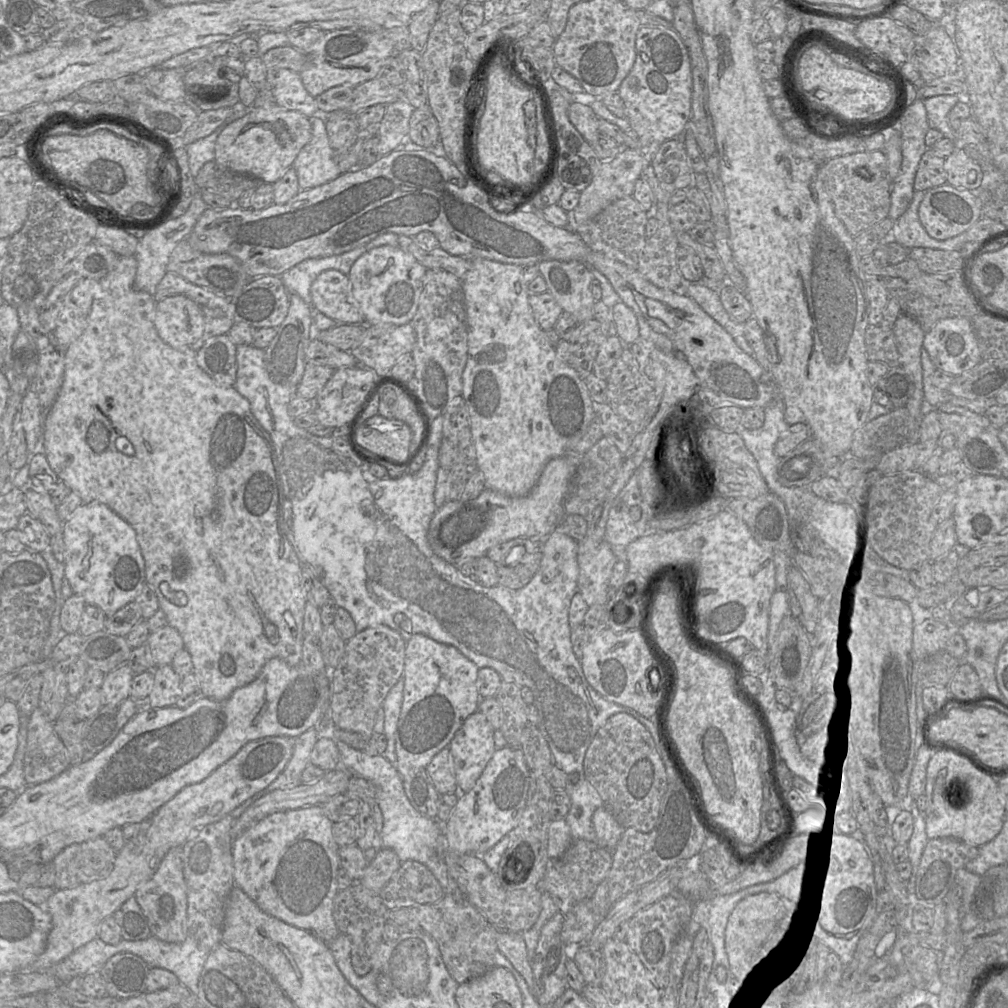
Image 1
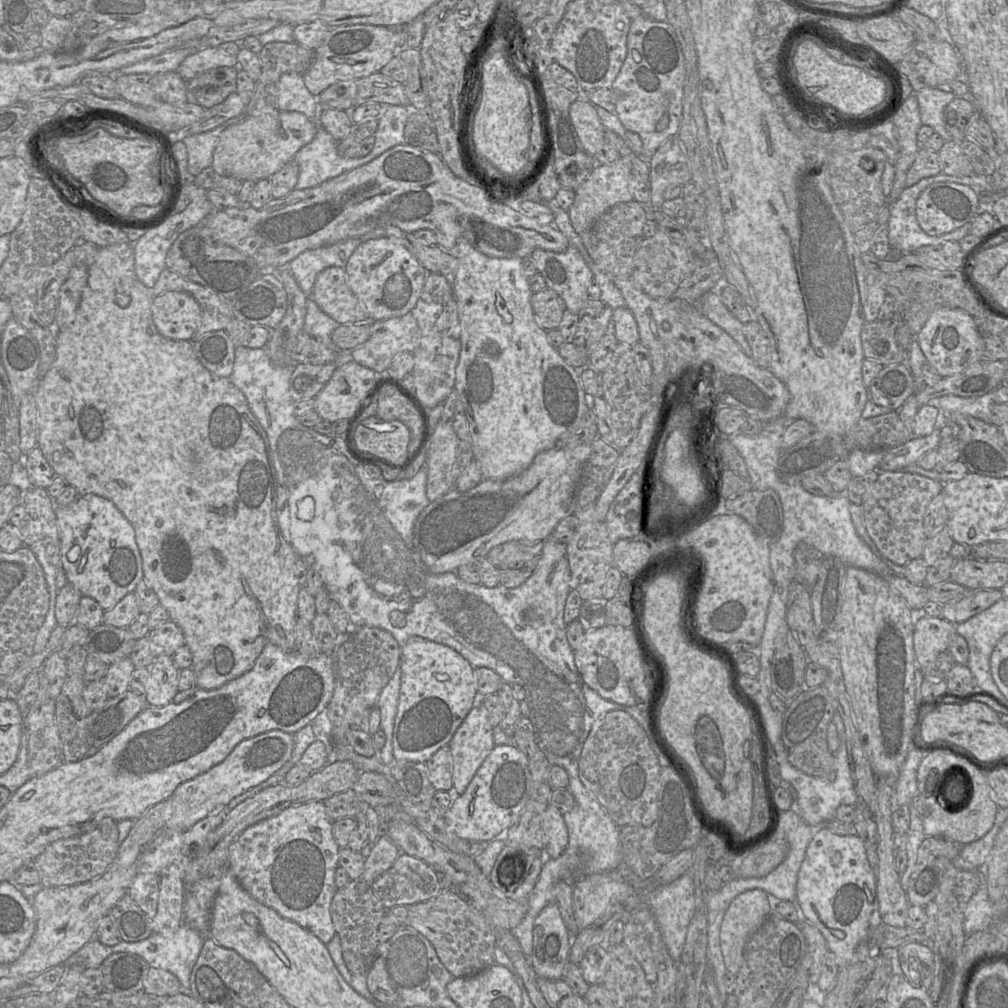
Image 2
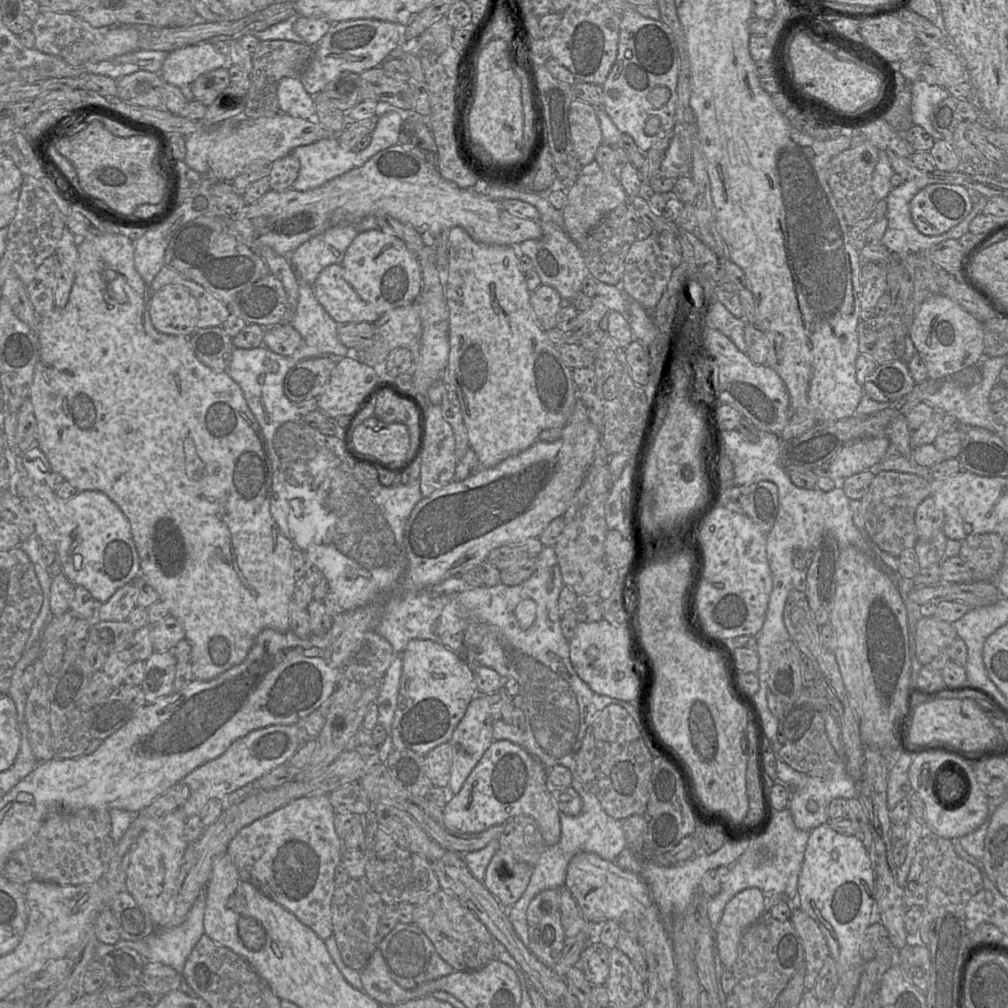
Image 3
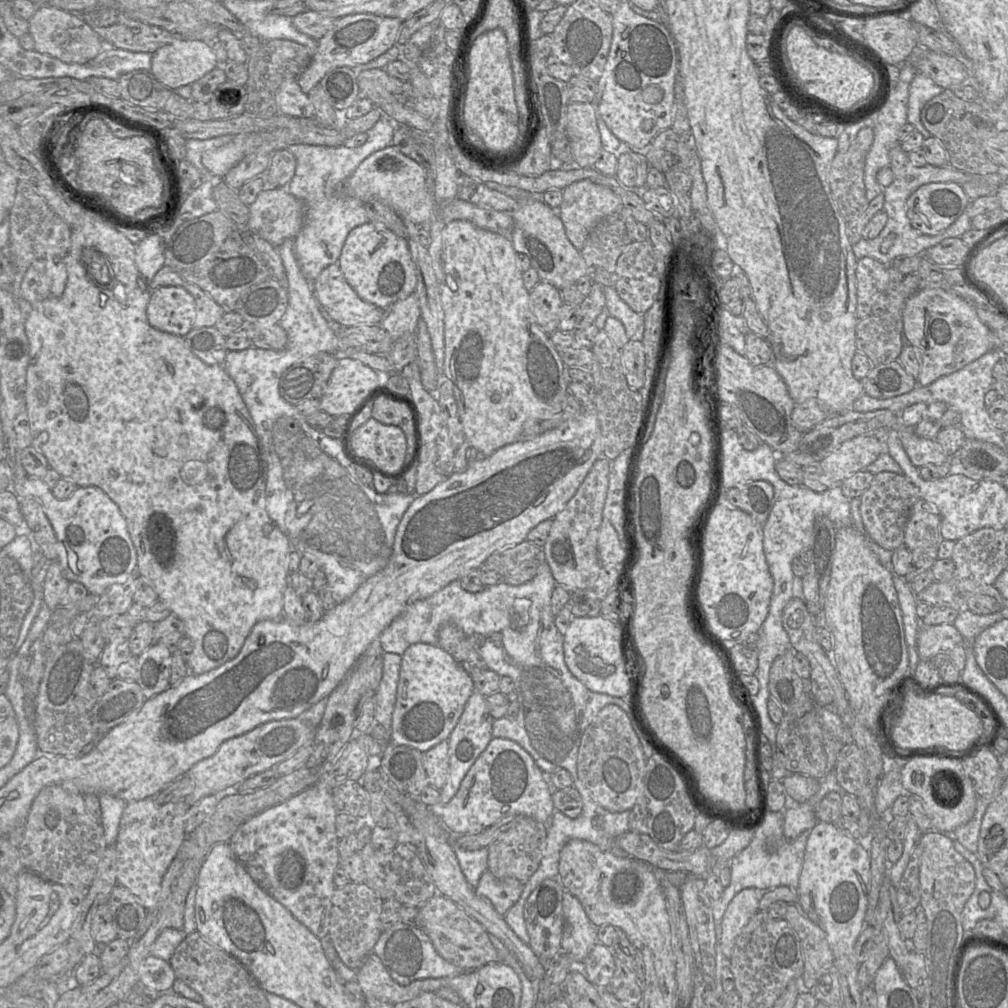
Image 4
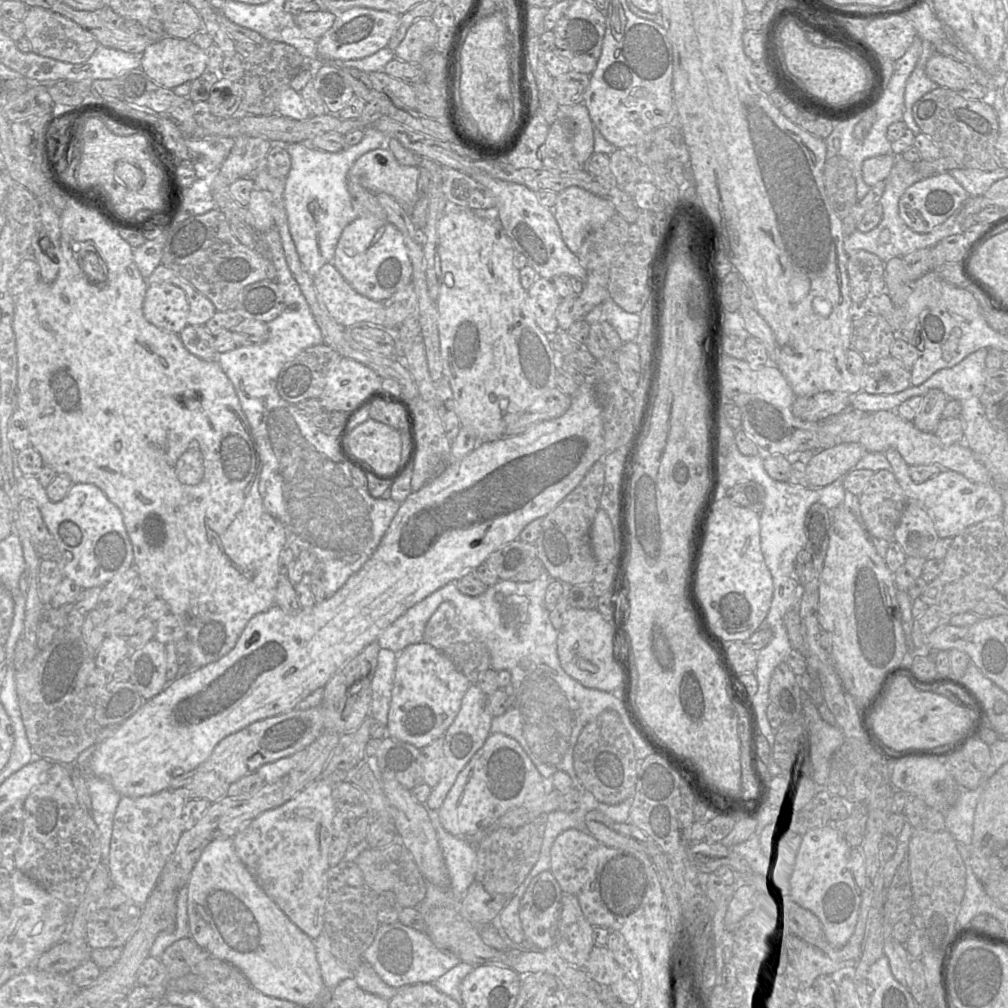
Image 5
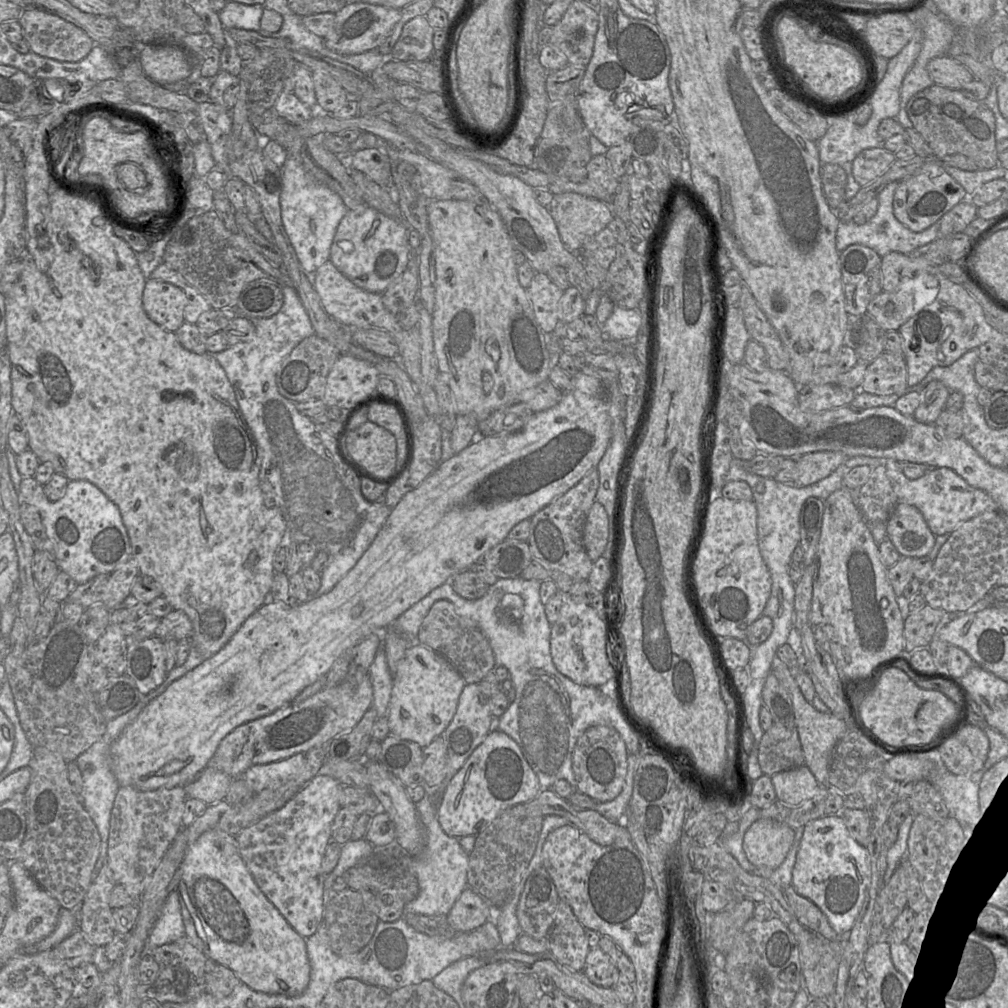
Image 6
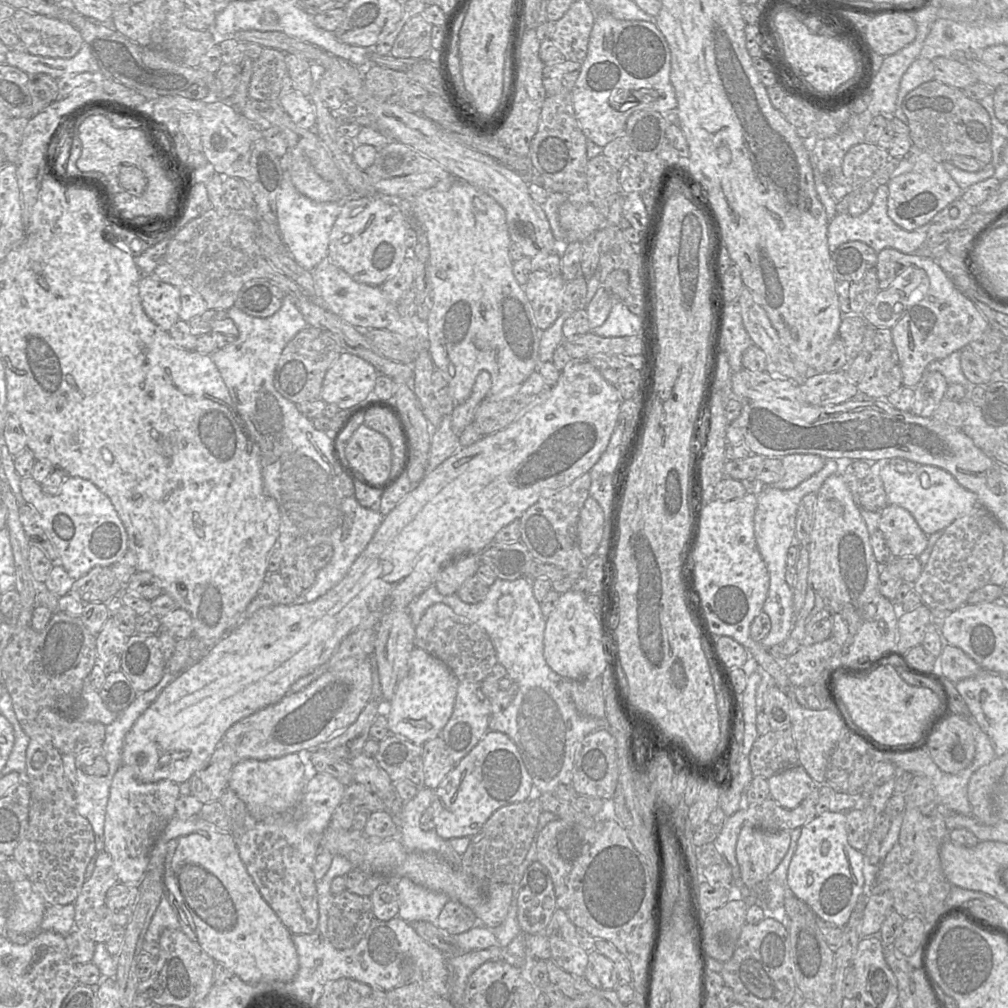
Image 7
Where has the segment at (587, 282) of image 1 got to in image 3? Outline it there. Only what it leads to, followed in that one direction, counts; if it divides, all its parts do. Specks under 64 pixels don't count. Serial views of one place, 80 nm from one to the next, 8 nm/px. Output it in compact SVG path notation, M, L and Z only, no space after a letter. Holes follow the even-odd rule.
M539 221L539 223L542 229L541 237L525 240L516 248L520 254L531 258L534 270L539 274L542 284L553 287L563 299L570 299L581 291L584 280L591 273L585 264L579 245L563 228L548 221Z

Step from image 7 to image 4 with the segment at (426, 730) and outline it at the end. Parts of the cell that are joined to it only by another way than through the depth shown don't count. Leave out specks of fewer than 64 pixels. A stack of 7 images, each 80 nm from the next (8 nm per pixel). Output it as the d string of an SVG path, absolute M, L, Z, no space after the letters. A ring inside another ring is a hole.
M416 643L401 655L396 701L392 713L391 742L413 747L422 753L447 740L456 726L467 700L475 691L472 676L439 645Z

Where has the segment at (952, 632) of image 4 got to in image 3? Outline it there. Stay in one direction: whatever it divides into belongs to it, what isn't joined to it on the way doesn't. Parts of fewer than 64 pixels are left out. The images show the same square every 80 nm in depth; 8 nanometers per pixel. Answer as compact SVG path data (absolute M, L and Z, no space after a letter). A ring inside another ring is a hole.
M934 616L921 618L915 627L915 653L922 666L929 664L957 638L953 624Z

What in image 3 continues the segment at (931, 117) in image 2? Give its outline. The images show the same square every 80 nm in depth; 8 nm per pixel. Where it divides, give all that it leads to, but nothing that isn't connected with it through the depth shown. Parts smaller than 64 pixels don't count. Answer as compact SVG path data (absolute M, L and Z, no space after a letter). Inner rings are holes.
M925 81L911 83L910 113L912 124L922 127L935 140L942 139L941 134L933 127L930 114L933 108L950 94L945 87L929 84Z

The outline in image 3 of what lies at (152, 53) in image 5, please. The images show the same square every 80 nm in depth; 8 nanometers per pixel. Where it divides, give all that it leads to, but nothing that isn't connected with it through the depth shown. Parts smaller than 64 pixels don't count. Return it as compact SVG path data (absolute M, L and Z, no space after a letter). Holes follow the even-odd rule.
M200 42L169 52L159 74L166 83L182 87L217 68L229 69L231 64L213 43Z

